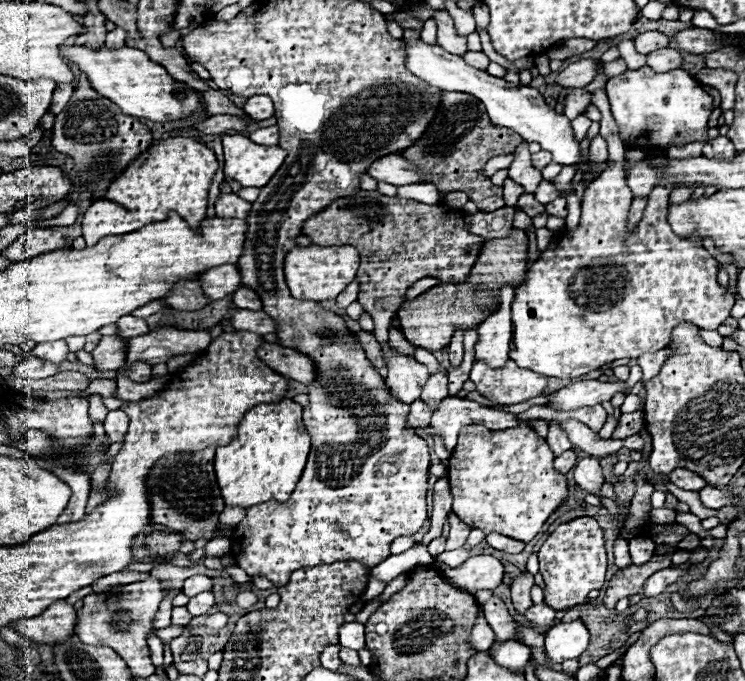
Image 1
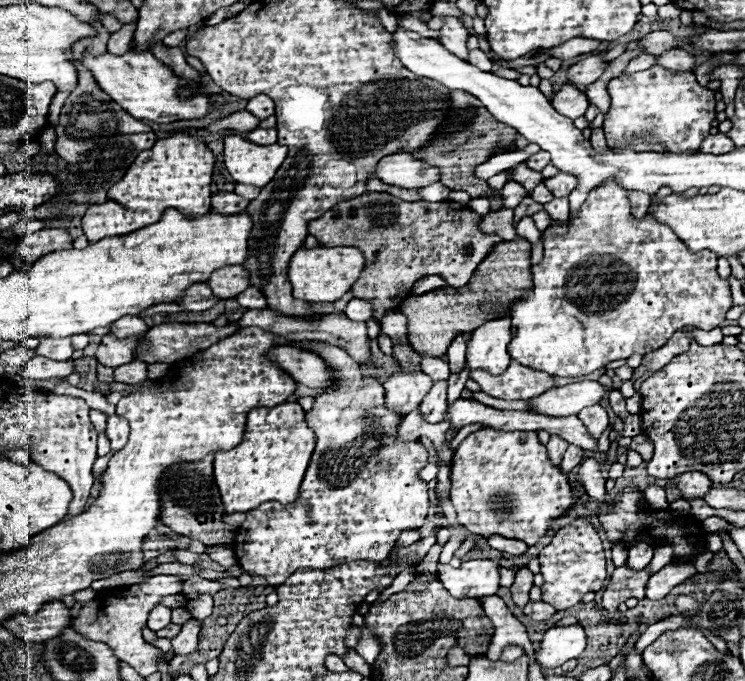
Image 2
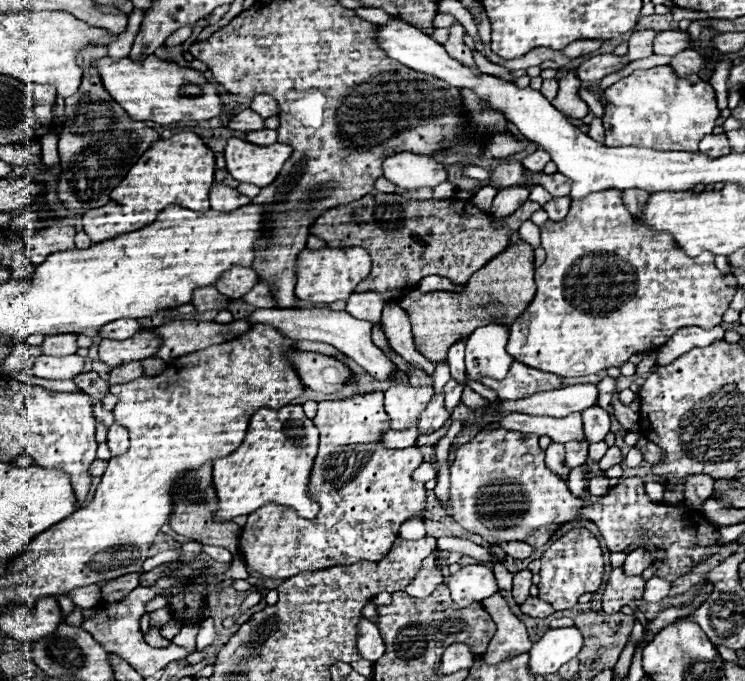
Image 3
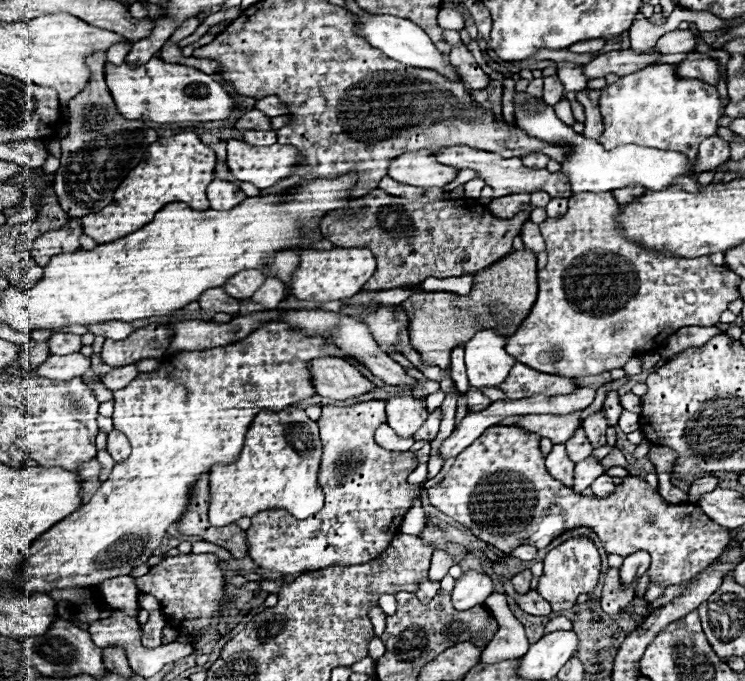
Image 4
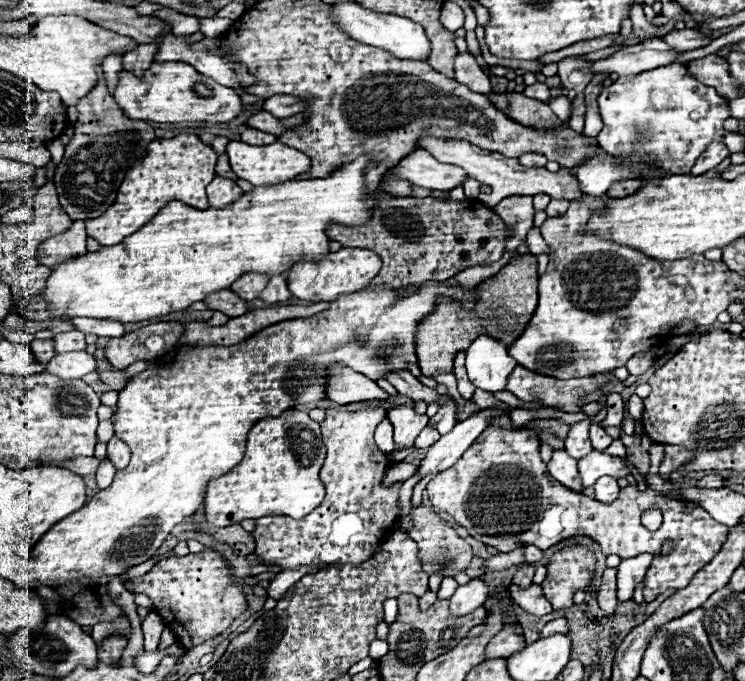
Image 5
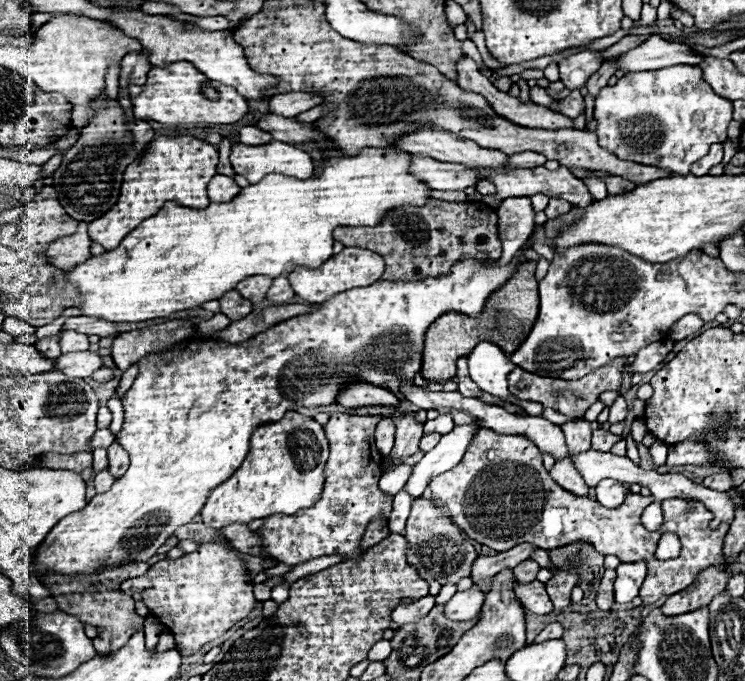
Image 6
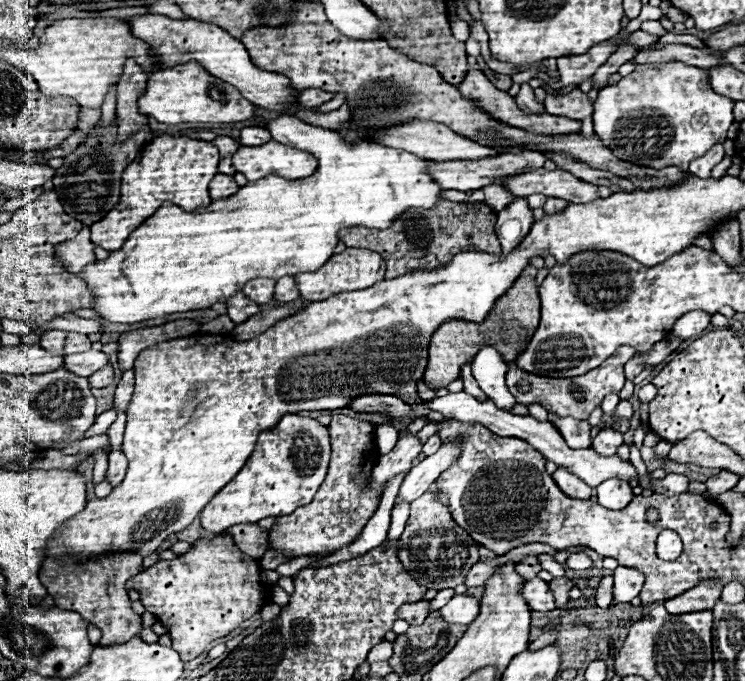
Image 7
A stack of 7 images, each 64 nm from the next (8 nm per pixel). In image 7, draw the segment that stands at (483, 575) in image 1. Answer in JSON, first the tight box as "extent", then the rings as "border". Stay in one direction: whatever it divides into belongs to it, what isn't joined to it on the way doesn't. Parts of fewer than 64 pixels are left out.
{"extent":[440,596,478,626],"border":[[[454,596],[444,608],[440,608],[440,618],[450,624],[468,626],[478,616],[478,598],[472,596]]]}

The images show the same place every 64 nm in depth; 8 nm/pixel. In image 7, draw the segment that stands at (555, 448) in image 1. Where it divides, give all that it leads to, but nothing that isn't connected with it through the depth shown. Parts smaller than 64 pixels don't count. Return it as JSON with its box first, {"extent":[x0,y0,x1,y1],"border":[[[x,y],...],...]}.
{"extent":[552,468,592,500],"border":[[[558,468],[558,470],[552,474],[552,478],[556,480],[556,484],[560,486],[560,490],[562,490],[566,496],[570,496],[570,498],[574,498],[574,500],[590,500],[592,488],[590,488],[588,484],[584,484],[582,480],[578,480],[574,474],[570,474],[568,470]]]}

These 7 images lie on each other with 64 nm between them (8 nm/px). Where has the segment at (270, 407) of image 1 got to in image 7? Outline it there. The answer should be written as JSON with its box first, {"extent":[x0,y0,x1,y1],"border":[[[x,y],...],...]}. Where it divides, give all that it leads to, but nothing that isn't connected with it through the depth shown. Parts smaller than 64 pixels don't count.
{"extent":[202,414,330,532],"border":[[[286,414],[276,428],[258,436],[256,448],[244,468],[226,484],[202,510],[204,530],[224,532],[236,524],[258,522],[268,516],[288,516],[296,508],[312,502],[316,490],[326,478],[330,462],[330,432],[318,420]]]}

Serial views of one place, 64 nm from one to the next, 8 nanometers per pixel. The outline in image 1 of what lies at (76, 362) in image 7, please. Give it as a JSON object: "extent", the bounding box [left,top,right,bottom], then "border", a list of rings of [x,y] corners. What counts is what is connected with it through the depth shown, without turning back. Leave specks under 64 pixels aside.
{"extent":[16,356,62,380],"border":[[[26,356],[18,366],[16,366],[16,376],[28,378],[28,380],[40,380],[48,376],[56,376],[62,370],[58,364],[46,364],[46,360],[34,360],[34,356]]]}

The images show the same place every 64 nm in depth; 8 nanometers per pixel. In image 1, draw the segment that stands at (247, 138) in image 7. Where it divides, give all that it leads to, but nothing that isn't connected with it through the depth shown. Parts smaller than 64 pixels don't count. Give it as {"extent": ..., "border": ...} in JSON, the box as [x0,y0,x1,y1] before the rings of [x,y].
{"extent":[248,126,280,146],"border":[[[270,126],[270,128],[258,128],[254,132],[250,132],[248,136],[252,142],[256,144],[262,144],[262,146],[276,146],[278,140],[280,140],[280,134],[278,134],[278,126]]]}

